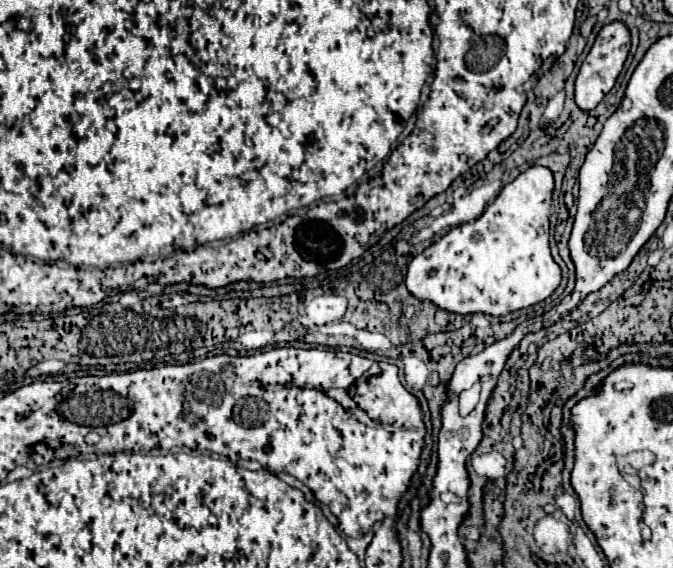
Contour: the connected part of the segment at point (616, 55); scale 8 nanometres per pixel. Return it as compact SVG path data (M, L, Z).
M613 21L599 31L599 35L597 35L589 55L585 57L585 61L579 69L579 75L575 79L575 103L579 105L579 109L593 111L601 103L601 99L613 89L617 75L621 73L623 63L627 59L629 47L631 47L631 39L629 39L629 31L623 23Z

